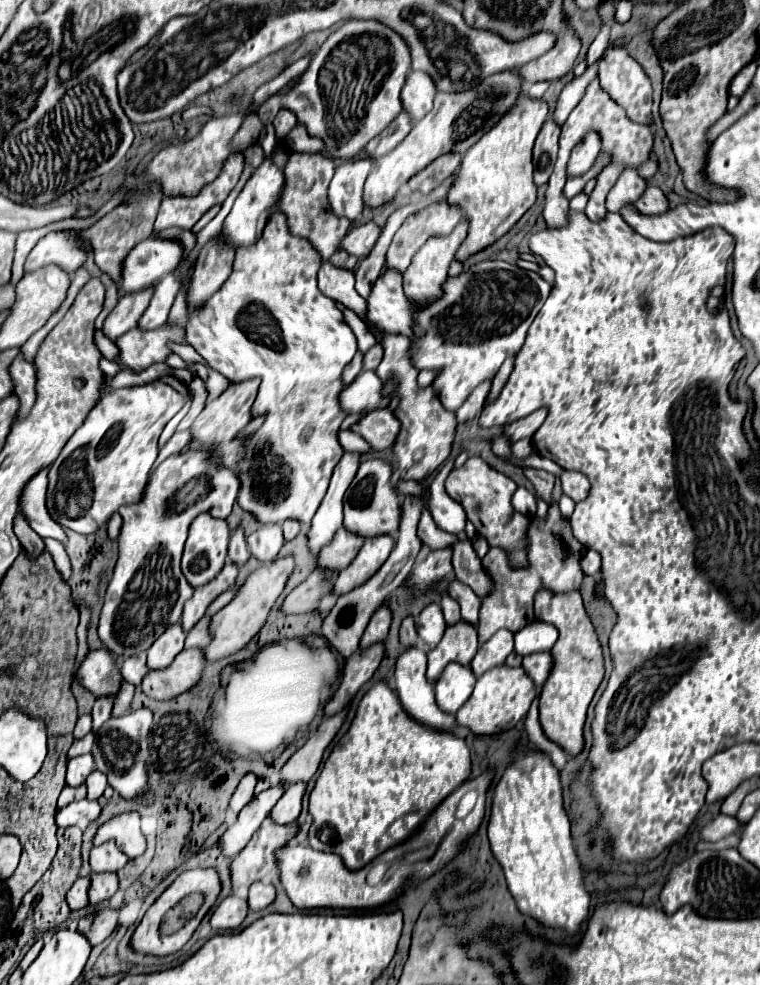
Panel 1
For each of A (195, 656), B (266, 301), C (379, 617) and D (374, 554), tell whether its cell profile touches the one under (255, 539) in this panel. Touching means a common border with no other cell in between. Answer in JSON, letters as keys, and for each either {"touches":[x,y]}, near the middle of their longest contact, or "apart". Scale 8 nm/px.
{"A":"apart","B":{"touches":[271,523]},"C":"apart","D":"apart"}

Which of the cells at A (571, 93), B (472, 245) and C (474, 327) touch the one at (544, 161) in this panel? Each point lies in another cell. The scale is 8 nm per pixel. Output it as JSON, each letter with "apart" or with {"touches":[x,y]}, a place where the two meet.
{"A":{"touches":[555,121]},"B":{"touches":[532,152]},"C":"apart"}

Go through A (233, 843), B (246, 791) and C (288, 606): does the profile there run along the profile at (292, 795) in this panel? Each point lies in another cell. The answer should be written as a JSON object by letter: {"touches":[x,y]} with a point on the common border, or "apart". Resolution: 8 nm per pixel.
{"A":{"touches":[277,802]},"B":"apart","C":"apart"}

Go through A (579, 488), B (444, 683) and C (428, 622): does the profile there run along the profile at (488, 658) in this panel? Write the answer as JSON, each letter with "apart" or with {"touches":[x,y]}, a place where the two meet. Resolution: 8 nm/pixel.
{"A":"apart","B":{"touches":[472,671]},"C":"apart"}

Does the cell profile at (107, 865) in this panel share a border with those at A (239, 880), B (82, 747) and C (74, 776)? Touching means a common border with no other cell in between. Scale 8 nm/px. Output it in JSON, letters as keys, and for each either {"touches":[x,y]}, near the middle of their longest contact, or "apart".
{"A":"apart","B":"apart","C":"apart"}

